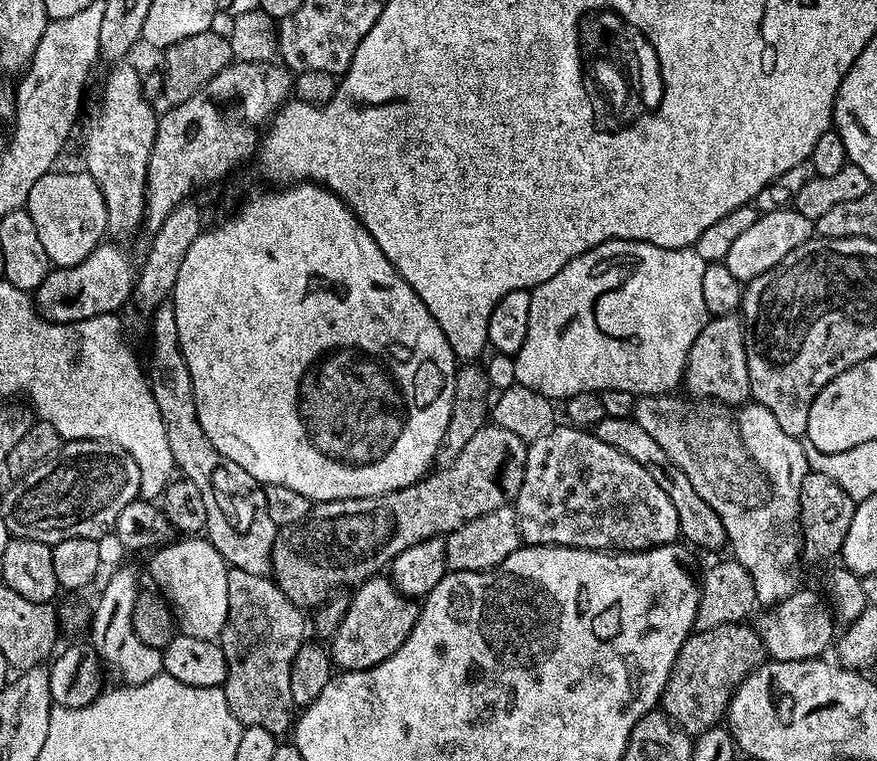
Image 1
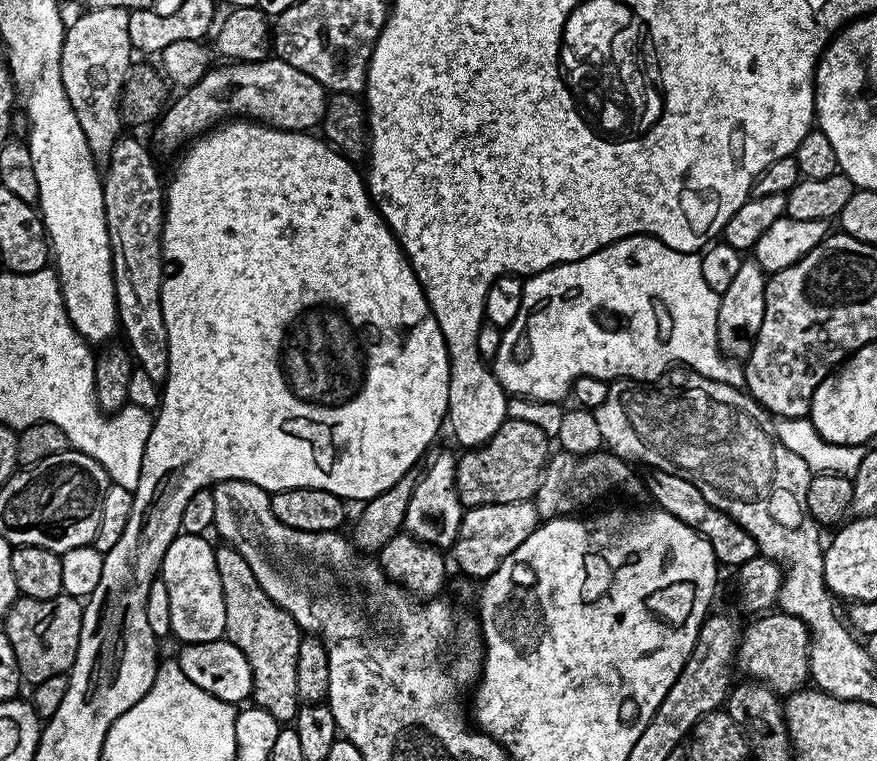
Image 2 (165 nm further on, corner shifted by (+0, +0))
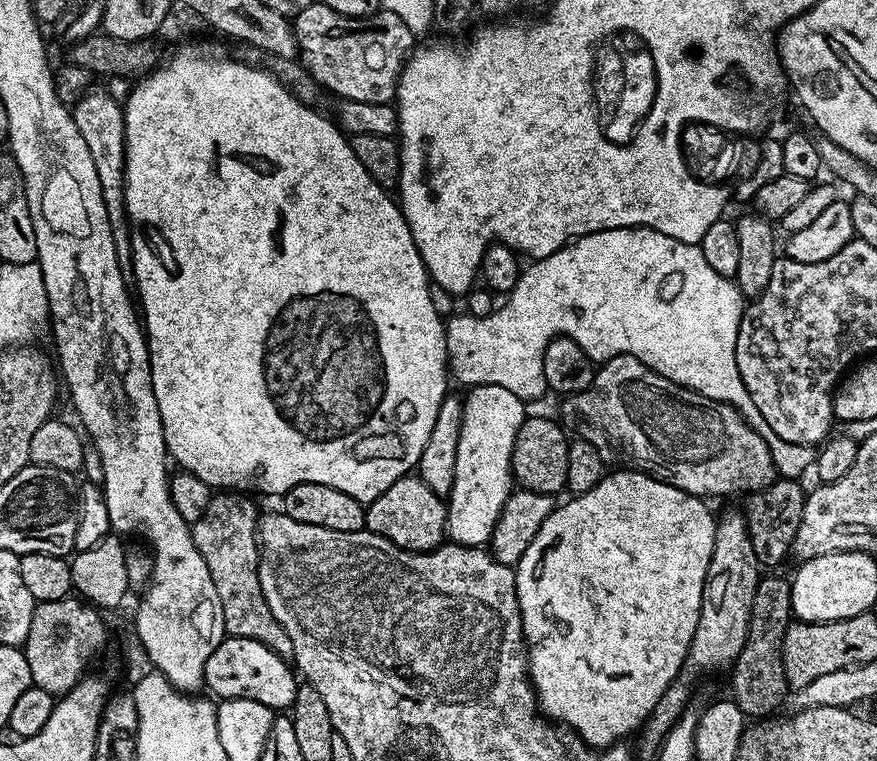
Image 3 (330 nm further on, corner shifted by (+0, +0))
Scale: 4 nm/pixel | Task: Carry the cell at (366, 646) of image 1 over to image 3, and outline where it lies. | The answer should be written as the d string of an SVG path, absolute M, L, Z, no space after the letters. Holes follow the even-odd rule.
M409 474L398 478L390 490L382 490L365 507L364 527L377 532L382 538L394 542L394 546L411 552L433 552L445 543L448 531L448 509L445 501L430 486L426 486L419 474Z

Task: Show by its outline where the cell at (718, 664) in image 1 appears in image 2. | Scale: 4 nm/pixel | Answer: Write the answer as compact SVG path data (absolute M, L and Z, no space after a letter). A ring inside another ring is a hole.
M779 610L761 615L752 625L745 627L739 648L736 649L735 663L745 672L745 677L767 684L780 694L799 692L810 680L810 646L812 633L802 618L791 616Z

